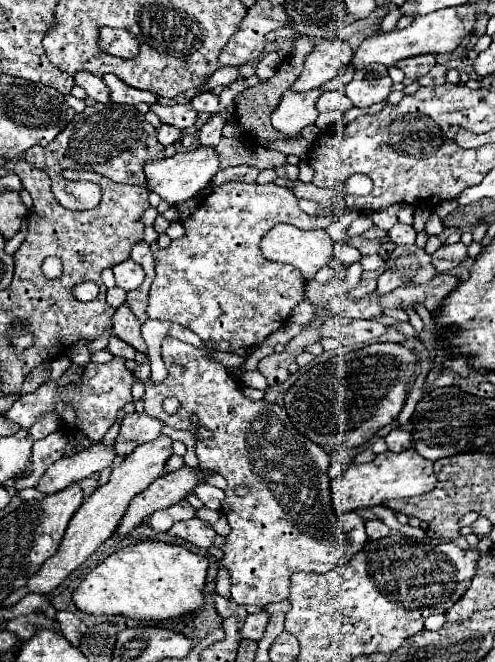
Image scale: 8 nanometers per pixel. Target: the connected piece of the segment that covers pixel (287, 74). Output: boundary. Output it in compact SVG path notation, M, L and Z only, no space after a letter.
M299 34L299 36L295 38L295 50L293 50L293 54L289 54L287 58L283 58L283 62L277 66L275 74L273 74L269 80L261 82L261 84L257 84L257 86L253 86L253 88L245 88L243 92L239 92L239 94L235 96L235 122L243 126L247 138L251 138L251 140L265 140L265 142L261 142L263 146L269 146L271 140L289 140L289 138L291 138L291 136L283 136L281 132L277 132L277 130L271 126L271 112L277 108L283 92L285 92L287 88L291 88L293 82L299 78L299 74L301 74L301 70L303 70L305 56L311 52L313 46L315 46L315 42L313 42L307 34Z

